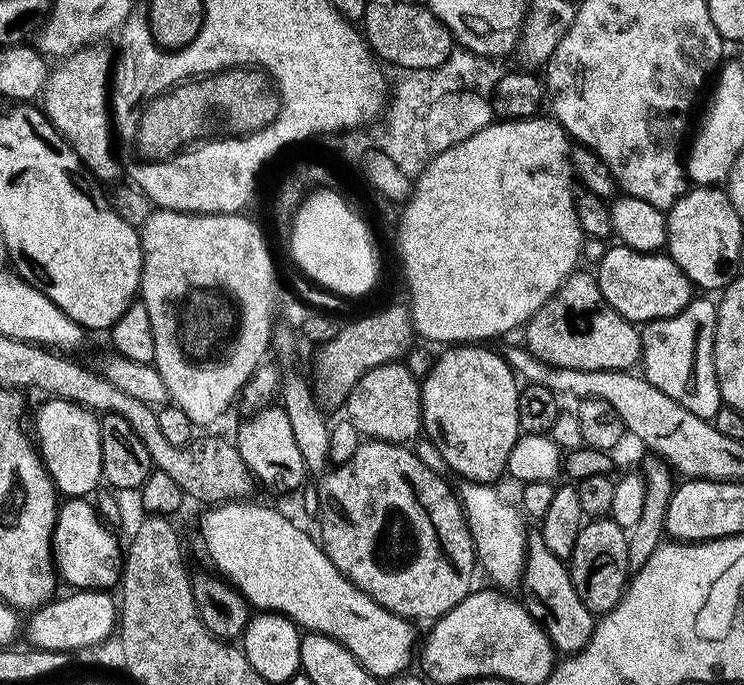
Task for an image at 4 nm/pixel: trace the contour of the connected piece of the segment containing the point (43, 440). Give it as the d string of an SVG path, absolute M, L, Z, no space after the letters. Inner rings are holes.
M48 398L45 401L36 412L35 447L40 461L61 497L91 497L91 492L102 484L102 444L97 413L69 400Z

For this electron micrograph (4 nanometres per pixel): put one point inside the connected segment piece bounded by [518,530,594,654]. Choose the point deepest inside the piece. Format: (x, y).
(549, 596)

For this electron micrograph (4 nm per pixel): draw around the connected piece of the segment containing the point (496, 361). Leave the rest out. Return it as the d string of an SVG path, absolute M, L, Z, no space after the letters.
M448 346L443 349L444 352L436 360L436 365L428 372L428 377L423 377L420 385L420 405L422 406L422 418L420 423L422 425L423 435L430 441L434 442L434 446L438 446L438 454L442 454L445 465L449 469L453 468L464 482L471 482L473 484L492 484L501 475L505 475L508 467L508 458L510 450L514 446L516 439L521 436L520 427L518 426L518 394L520 388L518 387L518 377L513 372L512 367L508 365L507 359L503 355L500 356L496 352L491 352L488 346Z

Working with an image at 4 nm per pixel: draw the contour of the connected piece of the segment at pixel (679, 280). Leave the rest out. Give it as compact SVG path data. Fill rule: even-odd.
M623 246L609 247L608 253L600 264L595 265L594 275L602 290L602 298L622 318L631 320L637 326L643 326L652 320L665 320L678 314L694 298L694 285L686 278L686 274L676 265L671 256L660 252L639 252Z

